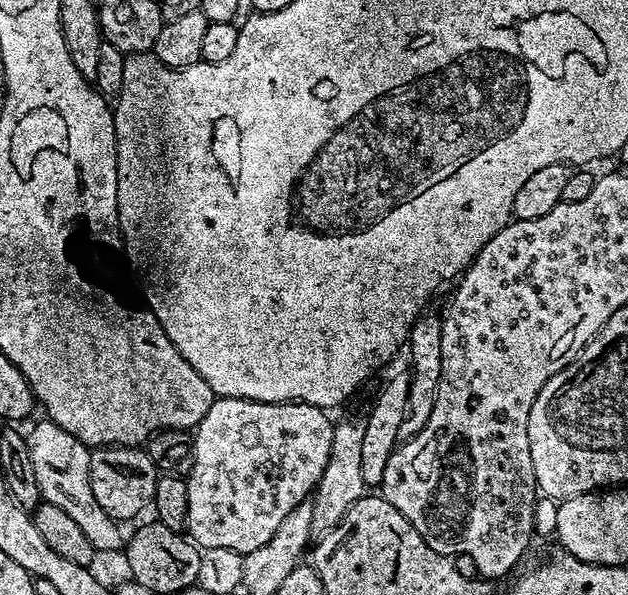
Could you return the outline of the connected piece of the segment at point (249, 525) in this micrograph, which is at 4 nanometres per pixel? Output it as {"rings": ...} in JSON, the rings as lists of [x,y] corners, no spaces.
{"rings":[[[217,397],[210,404],[210,412],[206,412],[206,416],[202,416],[200,423],[195,426],[196,438],[194,436],[191,439],[190,465],[192,464],[192,471],[186,474],[189,498],[186,530],[191,541],[204,550],[234,548],[242,555],[254,552],[254,548],[262,548],[262,544],[266,544],[270,540],[270,536],[274,536],[274,532],[278,532],[278,528],[286,520],[286,516],[290,516],[290,512],[294,512],[294,508],[305,501],[322,480],[327,461],[330,460],[331,441],[334,440],[333,419],[328,419],[324,414],[327,413],[321,407],[311,406],[305,402],[255,402],[249,398]]]}

